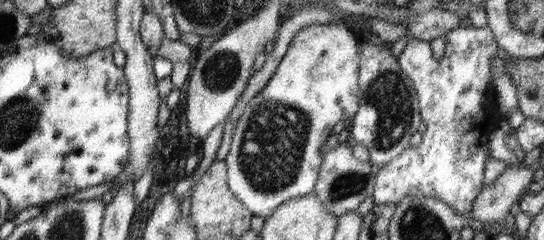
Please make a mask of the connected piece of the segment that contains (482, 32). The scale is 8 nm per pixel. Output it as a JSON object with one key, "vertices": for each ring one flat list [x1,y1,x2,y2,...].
{"vertices":[[488,26,458,27,443,36,448,42,441,60,433,58,429,42,413,37,398,58,401,69,416,82,420,114,427,129,422,132,422,142,410,148,410,153,377,168,372,197,374,204,380,205,397,203,406,196,431,196,472,217,469,208,482,191,485,162,491,158,489,132,498,125,491,108,491,60,498,57,499,48]]}

